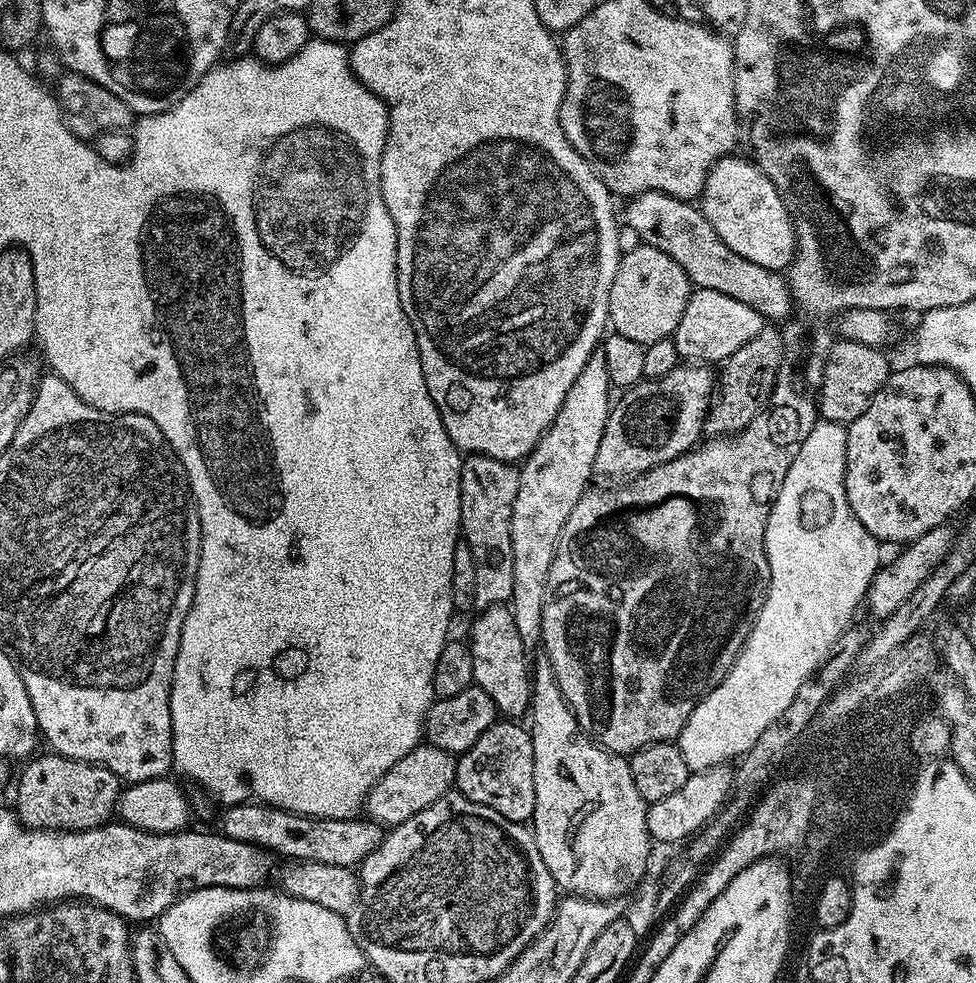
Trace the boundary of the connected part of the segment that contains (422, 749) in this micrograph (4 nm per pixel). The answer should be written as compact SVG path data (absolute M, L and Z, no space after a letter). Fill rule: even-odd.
M422 742L406 758L394 762L386 774L368 792L366 816L373 824L391 830L402 822L414 818L418 810L426 810L434 802L443 800L447 792L453 791L456 782L456 761L453 753L433 744Z

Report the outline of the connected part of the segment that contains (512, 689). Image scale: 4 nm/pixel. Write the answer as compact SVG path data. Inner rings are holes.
M495 604L475 613L476 621L472 624L472 640L470 647L474 658L475 687L486 690L490 694L490 702L494 702L497 713L504 718L520 718L529 711L532 702L532 677L530 675L529 653L526 651L522 638L518 635L518 625L514 623L511 607Z

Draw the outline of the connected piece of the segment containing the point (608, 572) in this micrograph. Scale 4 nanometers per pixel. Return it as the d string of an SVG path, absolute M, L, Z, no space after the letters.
M788 322L783 325L782 335L784 337L784 357L780 363L780 373L776 379L774 390L770 394L764 409L751 422L743 428L742 431L727 435L708 438L699 446L690 452L684 452L678 458L674 458L670 462L664 464L664 480L647 480L644 475L631 477L627 482L621 483L619 486L612 486L609 492L600 492L596 496L596 533L592 536L592 500L591 495L585 494L578 502L578 506L574 506L574 510L570 510L570 518L566 518L566 526L562 526L562 534L558 534L558 542L556 543L556 553L554 554L554 562L550 566L550 574L548 575L548 597L544 599L544 609L542 610L542 630L540 638L542 648L545 648L546 659L550 662L550 666L554 670L554 678L558 678L558 686L562 690L562 694L566 698L566 702L572 707L572 713L576 715L576 721L580 723L581 730L595 740L600 747L605 748L608 752L614 752L617 756L627 757L629 754L637 752L640 748L644 748L648 744L657 744L663 740L672 742L679 737L680 731L686 726L686 722L690 718L690 714L694 710L694 706L708 693L714 686L718 686L722 682L722 678L732 668L732 664L738 658L738 654L742 650L742 646L746 642L746 638L750 634L752 624L756 621L756 616L762 610L764 599L768 593L768 583L770 582L770 566L768 565L768 555L764 549L764 535L766 534L766 522L768 515L772 509L772 503L776 500L778 490L782 486L782 482L786 478L786 470L790 470L790 462L794 462L794 457L798 454L798 450L802 450L802 442L806 442L806 438L810 435L810 430L814 430L818 419L818 397L820 394L820 382L824 373L824 363L828 361L828 353L832 351L834 336L828 332L804 332L804 328L800 324L792 324Z

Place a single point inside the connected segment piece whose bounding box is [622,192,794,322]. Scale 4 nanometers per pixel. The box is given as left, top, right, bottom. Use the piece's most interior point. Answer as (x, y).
(677, 227)

